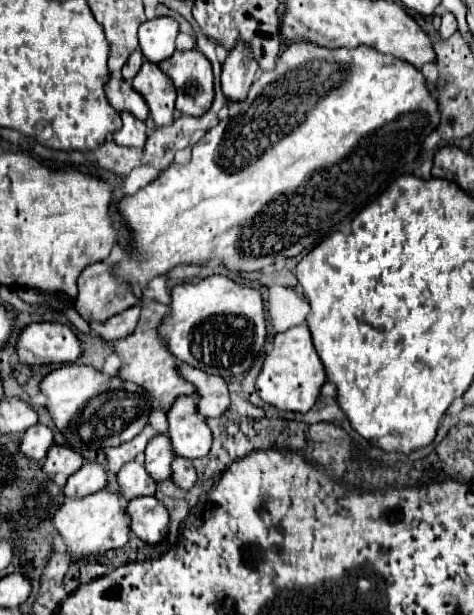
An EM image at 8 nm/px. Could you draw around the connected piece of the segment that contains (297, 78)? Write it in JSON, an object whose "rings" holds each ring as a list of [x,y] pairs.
{"rings":[[[293,42],[283,48],[275,68],[261,72],[261,76],[251,84],[247,98],[229,102],[229,118],[225,122],[219,122],[217,128],[211,128],[193,146],[193,156],[187,164],[171,164],[167,170],[159,174],[157,180],[141,188],[137,194],[125,196],[119,202],[119,212],[127,222],[127,226],[133,230],[135,252],[129,254],[121,264],[115,264],[115,272],[119,280],[129,282],[137,290],[143,290],[151,278],[163,276],[179,264],[203,264],[211,260],[223,260],[225,268],[233,272],[253,272],[253,270],[263,270],[265,266],[271,266],[277,258],[291,258],[305,250],[311,250],[317,242],[321,242],[325,236],[337,230],[345,218],[359,214],[371,202],[371,198],[379,196],[383,188],[387,188],[387,184],[395,180],[393,176],[403,166],[411,164],[417,158],[419,144],[439,126],[439,118],[441,114],[439,114],[437,98],[429,92],[423,74],[409,62],[403,62],[395,56],[379,54],[369,46],[327,50],[307,42]]]}

